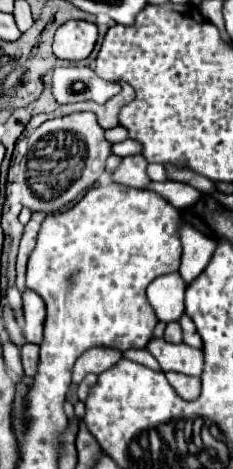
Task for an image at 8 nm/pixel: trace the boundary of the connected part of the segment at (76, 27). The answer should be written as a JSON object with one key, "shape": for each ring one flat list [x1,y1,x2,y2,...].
{"shape":[[68,21,54,35,54,55,64,61,86,59,98,41,98,25,88,21]]}

